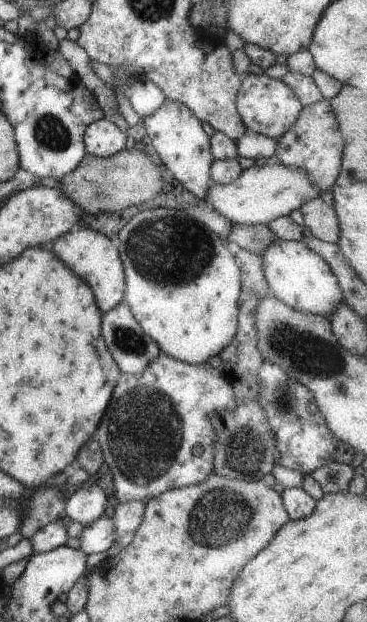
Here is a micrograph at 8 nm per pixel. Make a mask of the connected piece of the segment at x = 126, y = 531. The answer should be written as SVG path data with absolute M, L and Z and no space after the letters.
M130 500L118 504L113 516L115 543L106 551L108 555L118 553L134 539L136 530L142 523L146 504L146 500Z

